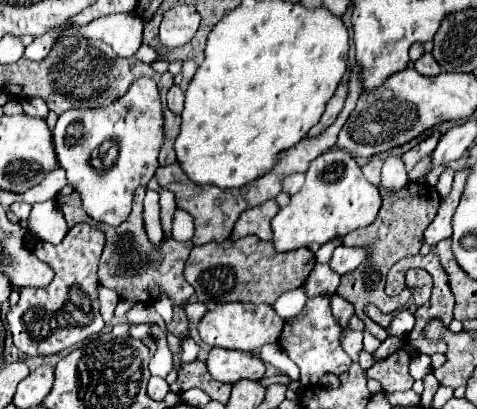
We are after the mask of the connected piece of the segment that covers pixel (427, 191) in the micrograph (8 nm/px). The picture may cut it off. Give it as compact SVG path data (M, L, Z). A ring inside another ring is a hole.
M408 182L402 190L386 190L382 194L382 210L378 212L376 220L366 228L350 232L342 240L342 244L346 244L346 246L366 246L370 250L370 256L368 256L366 264L362 264L362 268L342 276L342 282L340 282L336 294L346 298L354 306L356 316L366 324L366 330L370 330L380 342L384 342L388 338L388 332L384 328L380 328L376 322L372 322L370 318L366 318L362 308L366 304L374 304L384 314L392 314L408 302L408 296L410 296L408 290L404 290L404 294L400 294L400 296L386 296L386 292L384 292L386 274L398 260L418 254L418 250L422 246L422 232L434 220L438 206L440 206L440 196L434 186L420 184L420 182Z

